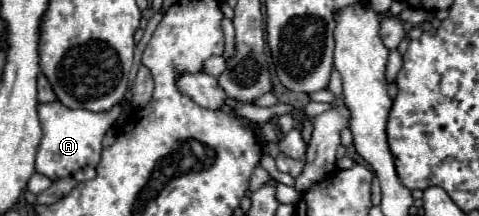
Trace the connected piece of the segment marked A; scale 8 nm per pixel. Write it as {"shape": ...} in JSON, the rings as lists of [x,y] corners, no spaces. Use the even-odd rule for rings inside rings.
{"shape":[[[61,101],[53,103],[39,103],[39,121],[43,129],[43,139],[37,149],[35,157],[35,171],[49,177],[49,179],[61,179],[69,177],[81,167],[97,167],[101,161],[103,151],[103,137],[111,129],[111,125],[121,115],[121,107],[115,105],[109,111],[87,111],[87,109],[67,109]]]}

